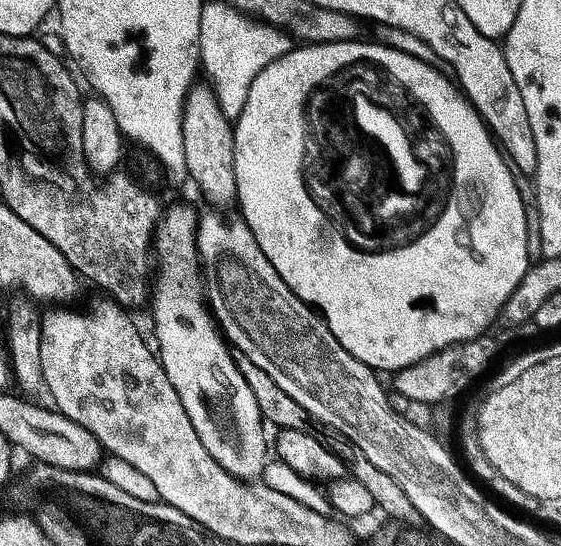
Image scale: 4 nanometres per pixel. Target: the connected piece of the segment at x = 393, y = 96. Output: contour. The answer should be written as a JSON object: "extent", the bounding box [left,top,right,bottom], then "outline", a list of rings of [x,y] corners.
{"extent":[234,43,530,374],"outline":[[[364,43],[300,46],[278,62],[274,62],[266,70],[262,70],[262,74],[258,74],[258,78],[250,90],[250,98],[246,102],[239,120],[235,121],[234,124],[236,134],[236,194],[238,205],[240,204],[241,210],[244,211],[242,213],[244,223],[250,226],[258,246],[262,246],[262,254],[266,254],[266,258],[270,258],[274,270],[278,270],[278,274],[282,274],[282,282],[286,282],[286,286],[290,286],[290,290],[294,290],[294,294],[298,294],[298,298],[302,298],[306,304],[311,304],[324,317],[324,321],[330,326],[337,342],[347,352],[354,354],[354,358],[358,358],[358,362],[362,362],[367,368],[371,368],[380,374],[385,374],[384,372],[395,374],[402,371],[403,368],[409,368],[426,358],[430,358],[436,352],[446,350],[450,346],[477,340],[479,336],[485,335],[491,329],[488,327],[492,323],[494,325],[497,323],[500,311],[504,309],[506,302],[514,294],[514,290],[518,290],[522,278],[526,278],[530,267],[530,259],[527,254],[526,209],[515,185],[515,171],[510,167],[499,143],[488,131],[488,125],[484,123],[479,112],[472,107],[472,101],[462,95],[461,89],[451,79],[448,81],[438,69],[431,68],[426,61],[419,60],[418,57],[411,56],[408,52],[399,52],[396,48],[387,48],[384,44]]]}

